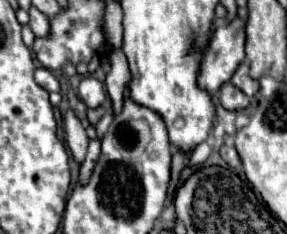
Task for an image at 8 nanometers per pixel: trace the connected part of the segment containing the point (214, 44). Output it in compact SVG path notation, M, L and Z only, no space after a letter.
M240 18L228 26L214 28L212 38L202 52L196 80L202 90L214 94L224 82L232 78L234 70L244 60L244 40L244 20Z

